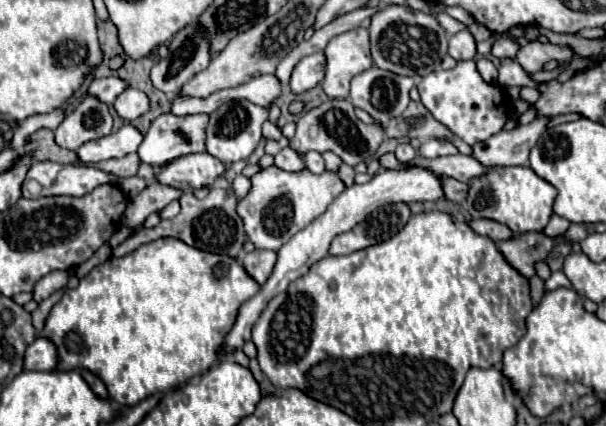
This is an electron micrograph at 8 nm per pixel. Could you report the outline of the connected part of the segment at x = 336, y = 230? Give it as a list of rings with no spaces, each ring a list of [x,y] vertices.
[[[405,166],[401,170],[379,170],[367,184],[353,184],[349,186],[345,192],[341,192],[331,206],[327,208],[325,214],[321,214],[317,220],[313,220],[307,228],[299,230],[277,254],[277,264],[273,268],[273,274],[269,276],[269,280],[263,284],[261,292],[255,294],[251,300],[247,300],[241,308],[239,308],[239,316],[235,326],[231,328],[231,332],[225,338],[225,352],[233,352],[237,348],[241,348],[247,340],[251,340],[251,328],[255,324],[255,320],[259,318],[259,314],[263,312],[263,308],[267,306],[267,302],[277,296],[279,292],[285,292],[289,282],[305,276],[311,268],[311,264],[315,264],[317,260],[325,258],[329,254],[329,244],[337,234],[343,234],[347,230],[351,230],[355,224],[359,224],[361,220],[365,220],[365,216],[369,212],[373,212],[375,208],[383,206],[383,204],[393,204],[393,202],[427,202],[427,200],[439,200],[443,196],[443,186],[441,186],[441,176],[437,176],[433,170],[429,168],[421,168],[421,166]]]

